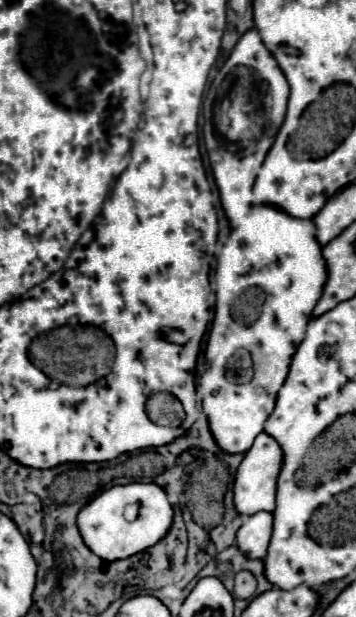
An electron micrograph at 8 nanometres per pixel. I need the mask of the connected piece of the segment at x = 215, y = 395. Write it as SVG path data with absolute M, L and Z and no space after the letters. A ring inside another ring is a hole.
M252 203L252 209L250 207L248 213L238 221L238 227L232 229L216 261L216 309L204 353L206 371L198 379L202 407L208 415L210 431L222 451L246 453L252 447L256 435L264 431L264 423L272 415L276 395L288 375L292 355L304 341L306 325L312 317L316 303L322 297L326 281L328 269L326 259L322 257L322 245L318 243L314 233L314 221L298 221L296 217L282 213L282 209L274 205ZM238 349L246 349L252 357L254 377L248 383L232 383L226 379L226 361Z

